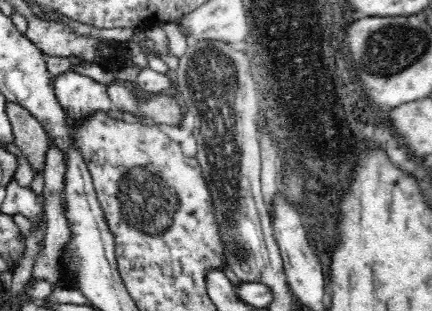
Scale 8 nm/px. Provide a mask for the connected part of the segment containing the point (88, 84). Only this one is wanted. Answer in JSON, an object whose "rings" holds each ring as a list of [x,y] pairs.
{"rings":[[[70,70],[55,76],[53,83],[56,98],[70,117],[79,118],[94,110],[108,111],[113,108],[108,87],[86,75]]]}

